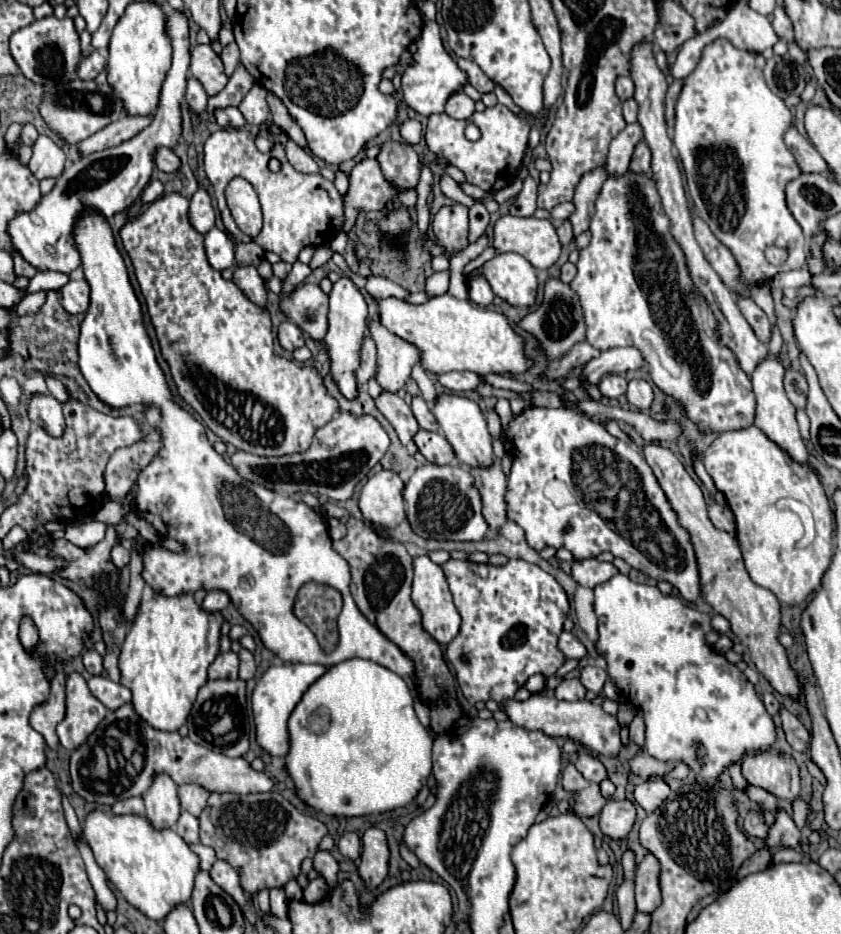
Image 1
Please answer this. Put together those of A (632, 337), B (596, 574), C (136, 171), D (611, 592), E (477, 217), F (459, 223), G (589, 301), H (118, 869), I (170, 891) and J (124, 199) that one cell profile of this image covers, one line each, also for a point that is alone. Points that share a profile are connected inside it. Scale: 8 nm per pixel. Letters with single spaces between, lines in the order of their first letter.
A G
B
C J
D
E
F
H I

